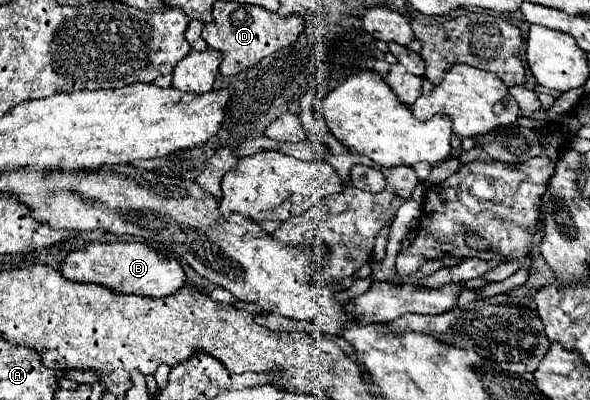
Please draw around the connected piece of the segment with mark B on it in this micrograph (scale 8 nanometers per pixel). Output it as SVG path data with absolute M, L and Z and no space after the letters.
M92 242L88 246L84 246L84 250L74 250L66 256L66 260L62 262L62 274L66 274L68 280L98 282L98 284L110 286L110 288L126 292L126 294L142 294L142 296L158 296L158 298L176 294L186 284L186 274L182 270L182 266L178 264L178 260L166 258L164 254L152 250L150 246L146 246L142 242L106 242L106 244Z

